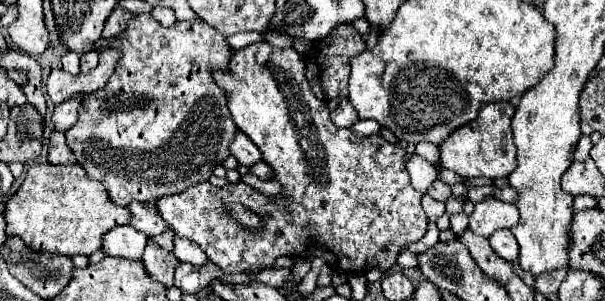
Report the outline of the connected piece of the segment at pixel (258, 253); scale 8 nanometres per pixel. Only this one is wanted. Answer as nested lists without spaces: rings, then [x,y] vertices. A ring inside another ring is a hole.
[[[252,43],[244,49],[232,51],[228,71],[212,71],[212,79],[226,91],[228,109],[236,127],[248,135],[254,145],[264,155],[264,161],[276,171],[276,181],[284,185],[284,193],[292,197],[288,207],[274,205],[270,197],[254,193],[252,187],[242,187],[240,183],[230,183],[224,189],[214,187],[210,181],[188,187],[182,193],[164,195],[158,199],[158,209],[162,217],[172,225],[172,229],[186,239],[192,239],[202,247],[212,263],[216,263],[224,273],[246,273],[250,269],[272,269],[278,257],[320,257],[330,267],[334,259],[338,271],[358,273],[364,271],[370,261],[376,261],[382,271],[388,271],[404,245],[422,239],[428,227],[428,219],[422,211],[422,193],[410,185],[408,171],[404,167],[406,149],[388,143],[382,135],[358,137],[350,129],[340,129],[332,123],[328,115],[328,105],[320,101],[306,79],[306,65],[298,51],[276,49],[270,43]],[[226,203],[242,203],[254,207],[254,211],[266,215],[266,231],[258,235],[246,235],[238,223],[234,223],[222,207]]]

